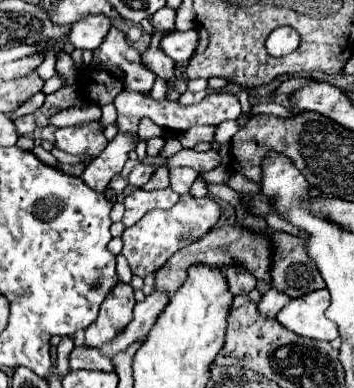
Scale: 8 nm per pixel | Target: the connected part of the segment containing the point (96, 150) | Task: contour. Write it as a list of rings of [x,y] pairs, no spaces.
[[[101,122],[83,124],[77,128],[59,128],[55,132],[55,142],[55,146],[63,152],[83,156],[99,156],[107,146]]]

